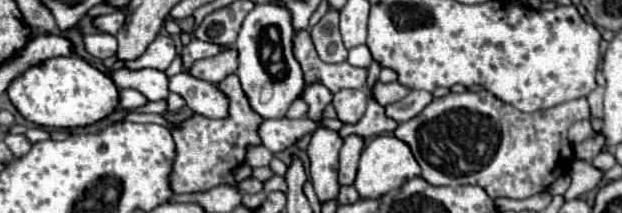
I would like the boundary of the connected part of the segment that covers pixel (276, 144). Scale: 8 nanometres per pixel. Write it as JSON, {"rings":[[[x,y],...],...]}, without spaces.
{"rings":[[[302,117],[302,119],[264,119],[258,127],[258,135],[262,139],[262,145],[266,145],[272,153],[284,151],[286,147],[294,145],[300,137],[306,133],[312,133],[318,127],[328,127],[332,131],[338,131],[342,127],[342,121],[338,119],[326,119],[322,117],[320,121]]]}

